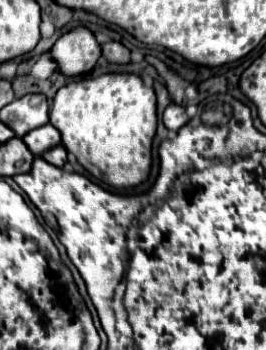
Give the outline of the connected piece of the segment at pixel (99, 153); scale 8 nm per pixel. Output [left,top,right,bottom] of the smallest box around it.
[49,73,157,189]

